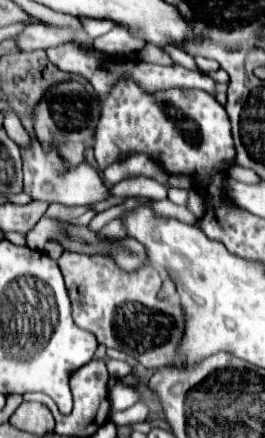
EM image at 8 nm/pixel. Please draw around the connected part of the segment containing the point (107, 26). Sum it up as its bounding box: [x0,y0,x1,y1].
[81,18,113,40]

